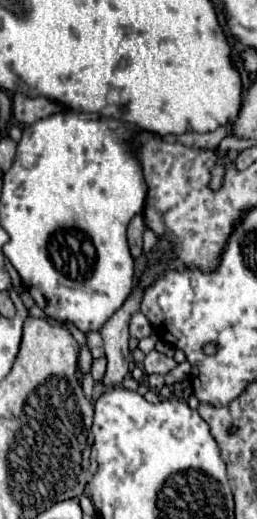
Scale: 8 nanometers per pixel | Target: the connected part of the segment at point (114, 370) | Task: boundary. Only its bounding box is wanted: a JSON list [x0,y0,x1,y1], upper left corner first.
[101,265,163,389]

